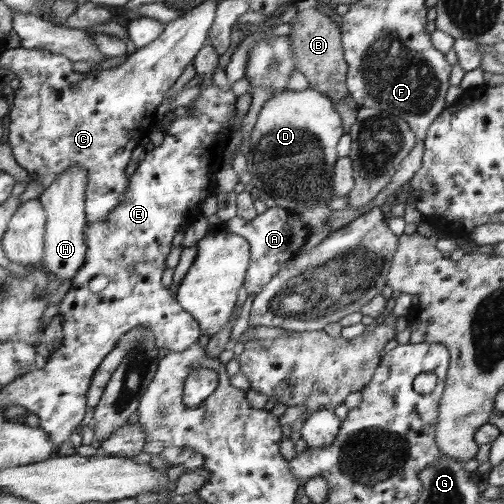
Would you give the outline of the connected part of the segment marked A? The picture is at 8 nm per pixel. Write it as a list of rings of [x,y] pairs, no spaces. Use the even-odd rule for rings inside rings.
[[[271,207],[256,218],[246,222],[236,215],[224,222],[224,230],[245,237],[251,246],[251,264],[247,270],[244,291],[248,295],[258,295],[294,255],[301,252],[310,236],[310,227],[302,221],[299,213],[282,208]]]

